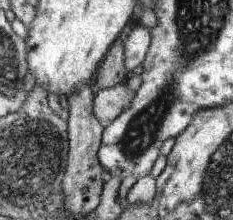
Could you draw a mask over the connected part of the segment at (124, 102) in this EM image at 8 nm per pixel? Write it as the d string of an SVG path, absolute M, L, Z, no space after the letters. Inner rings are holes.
M117 84L113 88L100 90L94 97L93 114L99 118L102 125L106 125L133 104L135 95L136 93L133 94L126 84L121 84L121 86Z

